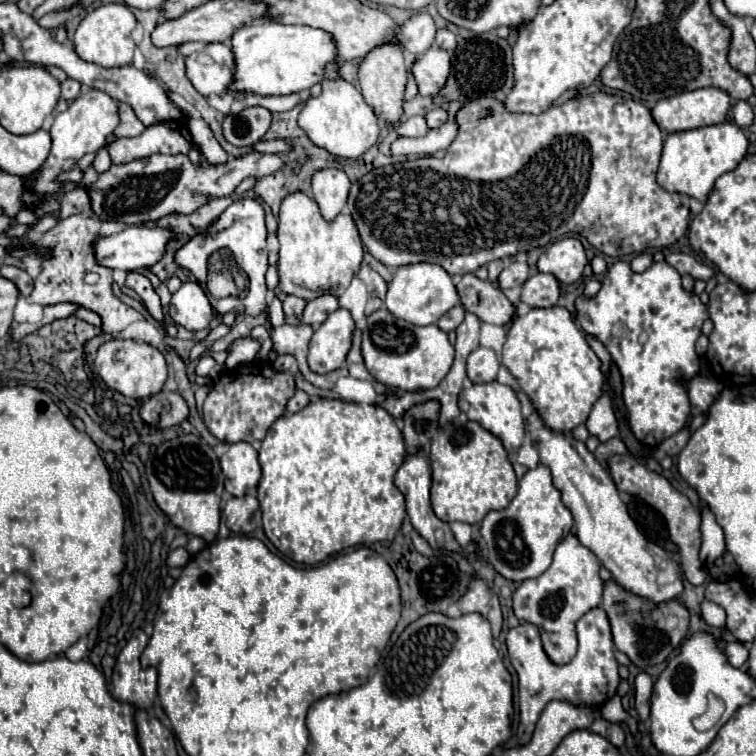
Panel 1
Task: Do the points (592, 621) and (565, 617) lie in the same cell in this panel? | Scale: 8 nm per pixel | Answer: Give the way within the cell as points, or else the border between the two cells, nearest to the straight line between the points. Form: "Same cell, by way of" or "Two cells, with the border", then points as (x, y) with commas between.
Two cells, with the border (573, 659), (578, 650), (577, 633), (575, 630), (577, 620), (584, 613), (590, 611), (590, 609), (600, 606)

